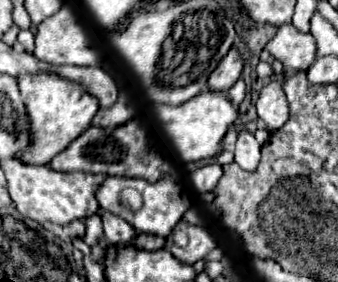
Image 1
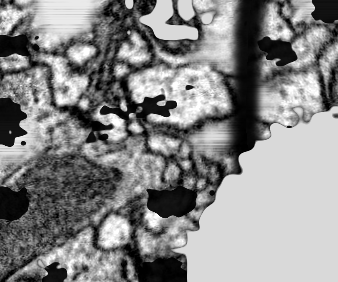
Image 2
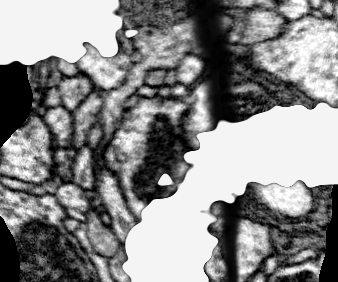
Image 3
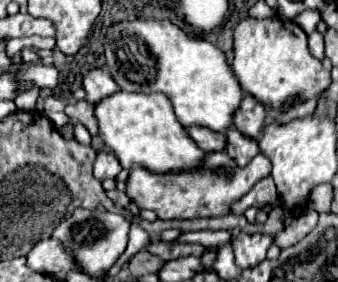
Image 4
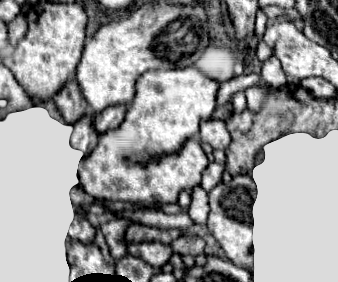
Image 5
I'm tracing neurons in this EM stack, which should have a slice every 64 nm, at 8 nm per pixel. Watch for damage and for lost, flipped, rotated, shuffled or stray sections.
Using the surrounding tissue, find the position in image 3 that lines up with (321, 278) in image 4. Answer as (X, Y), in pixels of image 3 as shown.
(48, 273)

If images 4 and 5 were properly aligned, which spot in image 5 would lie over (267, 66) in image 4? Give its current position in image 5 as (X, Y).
(60, 44)

